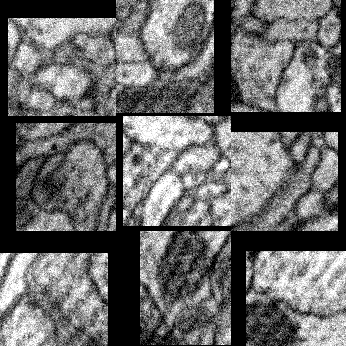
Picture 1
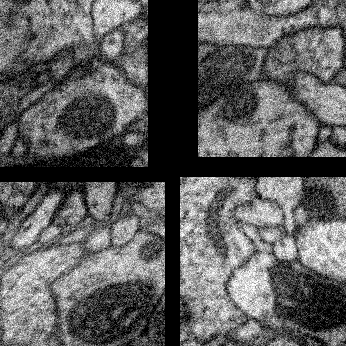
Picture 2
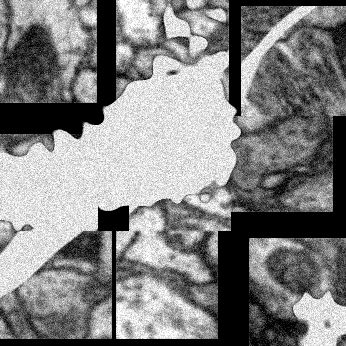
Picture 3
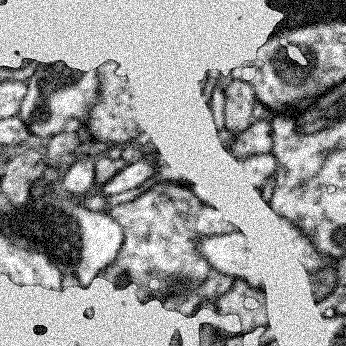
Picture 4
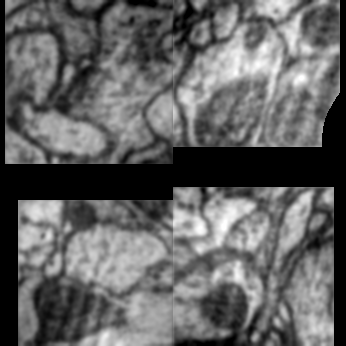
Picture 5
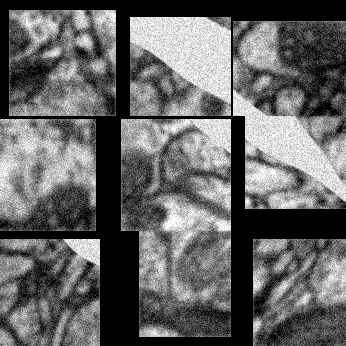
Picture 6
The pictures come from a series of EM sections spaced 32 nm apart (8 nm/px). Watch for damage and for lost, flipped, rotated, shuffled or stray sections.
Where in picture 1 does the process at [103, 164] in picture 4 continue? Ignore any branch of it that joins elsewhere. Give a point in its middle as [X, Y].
[197, 159]

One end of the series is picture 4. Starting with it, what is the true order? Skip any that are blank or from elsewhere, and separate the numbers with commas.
4, 6, 2, 5, 3, 1

